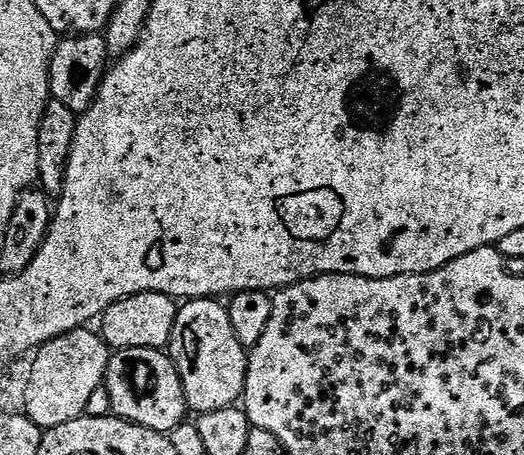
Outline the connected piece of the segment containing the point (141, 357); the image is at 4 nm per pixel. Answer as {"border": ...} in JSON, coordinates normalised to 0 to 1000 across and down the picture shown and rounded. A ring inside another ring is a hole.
{"border":[[[302,767],[219,769],[206,787],[202,864],[204,855],[219,914],[315,956],[340,938],[361,905],[336,800],[319,774]]]}

